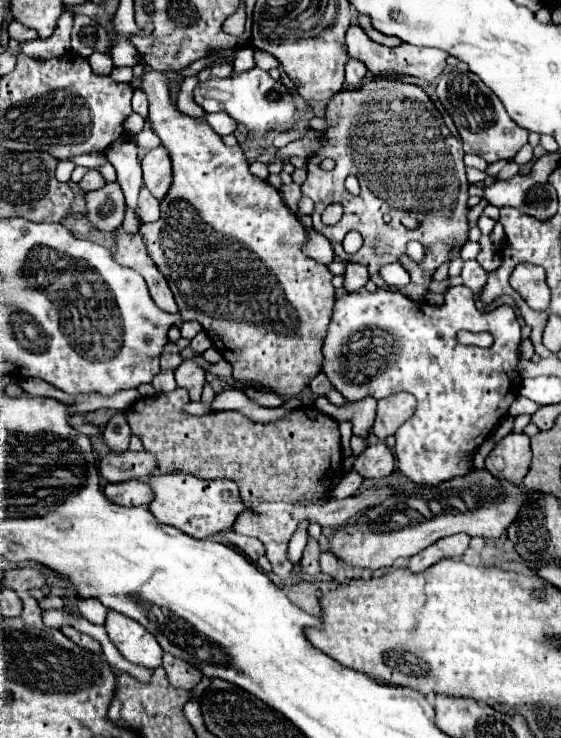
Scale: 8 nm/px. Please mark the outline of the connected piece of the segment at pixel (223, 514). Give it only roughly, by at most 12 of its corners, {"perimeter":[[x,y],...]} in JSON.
{"perimeter":[[190,474],[150,478],[152,514],[192,538],[234,528],[238,486]]}

